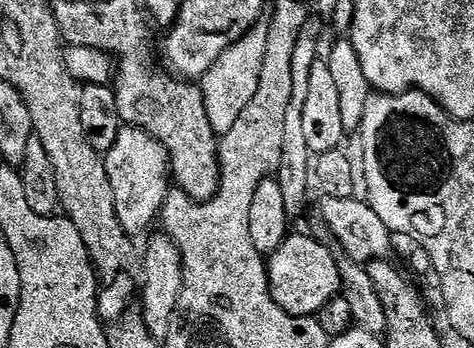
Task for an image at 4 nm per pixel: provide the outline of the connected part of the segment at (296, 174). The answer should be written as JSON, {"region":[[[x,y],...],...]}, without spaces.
{"region":[[[306,26],[300,32],[299,42],[296,43],[294,57],[291,58],[292,94],[291,103],[286,113],[286,121],[283,126],[283,151],[280,164],[277,167],[275,178],[279,182],[286,203],[286,211],[291,220],[301,217],[307,206],[309,196],[309,184],[311,185],[311,173],[313,170],[313,153],[307,146],[307,138],[304,136],[303,111],[308,99],[308,85],[311,78],[311,69],[318,59],[317,44],[323,35],[322,29]]]}

